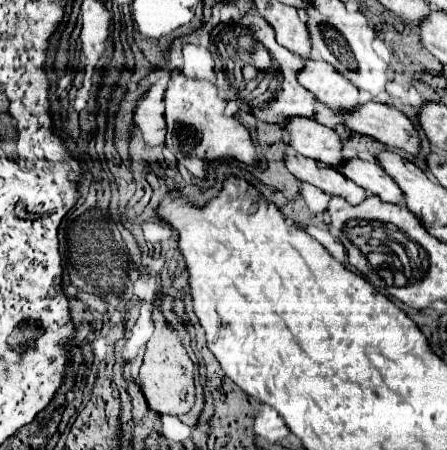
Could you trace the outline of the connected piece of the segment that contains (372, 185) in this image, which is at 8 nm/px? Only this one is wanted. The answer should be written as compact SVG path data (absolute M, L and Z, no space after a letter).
M350 159L348 163L344 163L342 173L364 187L370 195L380 197L384 203L402 203L404 195L400 193L400 187L396 185L396 181L392 181L392 177L388 177L388 173L384 173L380 165L362 159Z

